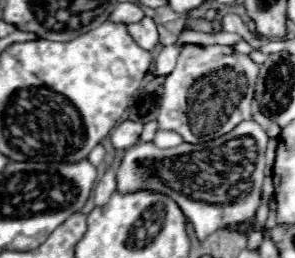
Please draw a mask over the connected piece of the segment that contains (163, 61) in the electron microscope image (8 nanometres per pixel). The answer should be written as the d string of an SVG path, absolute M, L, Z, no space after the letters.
M169 45L169 47L163 47L163 51L159 53L159 57L155 59L155 75L167 75L175 69L175 63L177 63L177 57L181 53L181 47L179 45Z

